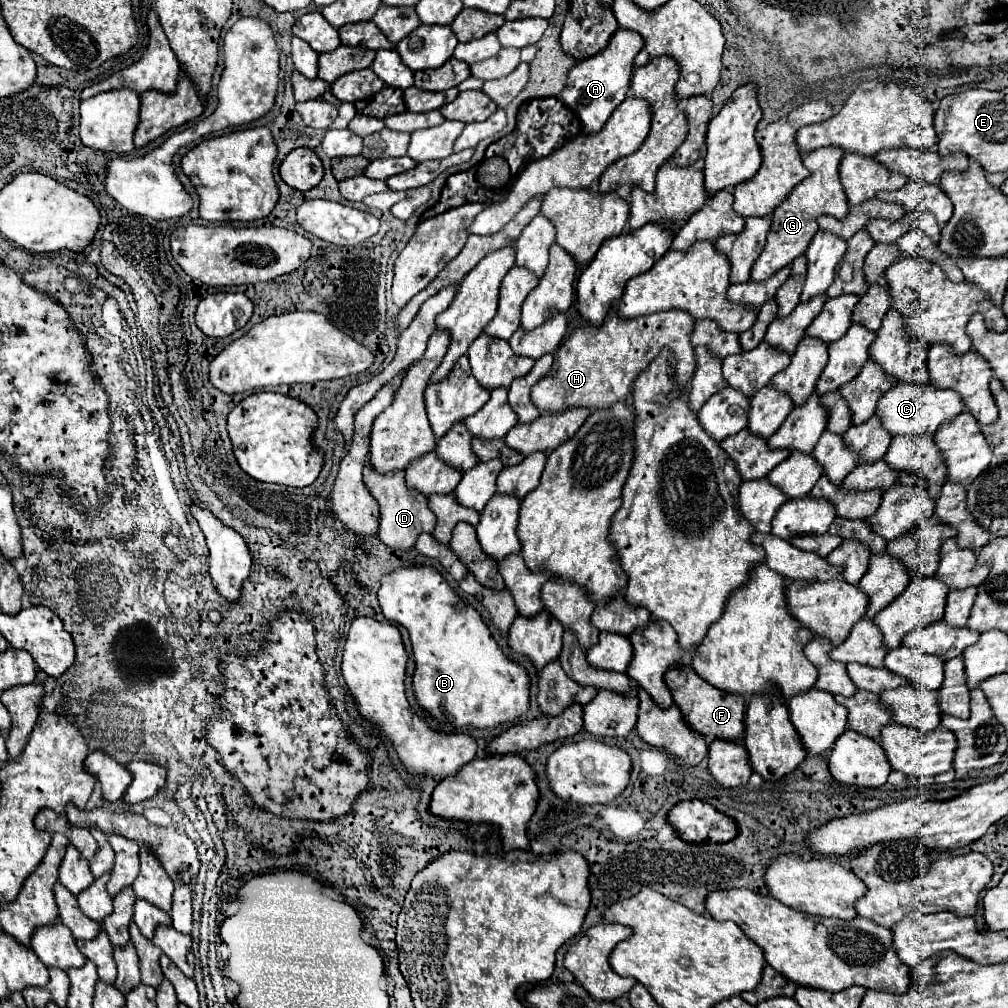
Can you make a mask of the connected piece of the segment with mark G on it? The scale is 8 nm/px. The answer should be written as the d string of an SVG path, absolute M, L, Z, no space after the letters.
M820 148L818 152L810 152L804 156L804 166L808 168L810 176L802 180L790 196L772 212L772 226L768 232L768 242L760 254L760 258L754 262L750 278L754 282L768 280L774 272L790 266L798 256L802 256L812 240L812 236L818 232L816 218L818 216L834 216L838 220L844 220L848 214L848 202L846 194L842 190L842 184L838 180L838 166L844 156L842 148Z

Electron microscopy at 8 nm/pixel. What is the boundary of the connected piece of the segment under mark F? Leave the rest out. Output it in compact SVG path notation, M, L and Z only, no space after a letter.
M690 666L678 668L678 670L670 668L664 674L664 680L674 698L674 704L682 712L684 722L692 730L696 730L704 736L714 736L714 738L722 738L722 740L732 740L732 742L742 740L742 732L744 732L744 698L742 696L718 692L718 688L708 686L708 682L704 682Z

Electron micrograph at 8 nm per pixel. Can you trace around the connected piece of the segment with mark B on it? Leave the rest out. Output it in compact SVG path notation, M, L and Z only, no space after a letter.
M412 566L412 568L400 568L400 570L396 570L396 572L388 574L388 576L384 576L384 578L382 578L382 586L380 586L380 590L378 590L378 604L380 604L380 610L382 610L382 614L384 614L386 620L402 624L402 626L408 630L408 634L410 634L412 650L414 650L414 662L416 662L416 670L414 670L414 676L412 676L414 696L416 696L420 708L426 710L434 720L438 720L440 724L444 724L444 722L454 724L456 728L470 728L470 726L472 726L472 728L484 730L484 728L496 728L498 724L504 724L504 722L514 722L514 720L518 720L520 716L524 716L524 714L528 712L528 708L530 708L530 694L528 694L530 682L528 682L526 670L520 668L516 662L508 660L508 658L502 654L502 650L498 648L496 640L492 638L488 626L482 622L480 614L478 614L470 604L464 604L462 599L434 568L428 568L428 566Z

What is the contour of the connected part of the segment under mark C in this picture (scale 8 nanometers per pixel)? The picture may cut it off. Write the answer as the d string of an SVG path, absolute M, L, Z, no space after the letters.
M896 384L892 390L888 390L876 406L876 414L882 420L882 426L888 430L890 436L916 436L916 434L934 434L944 422L954 420L958 414L962 414L964 404L960 396L952 390L938 390L932 384L912 386L912 384Z

